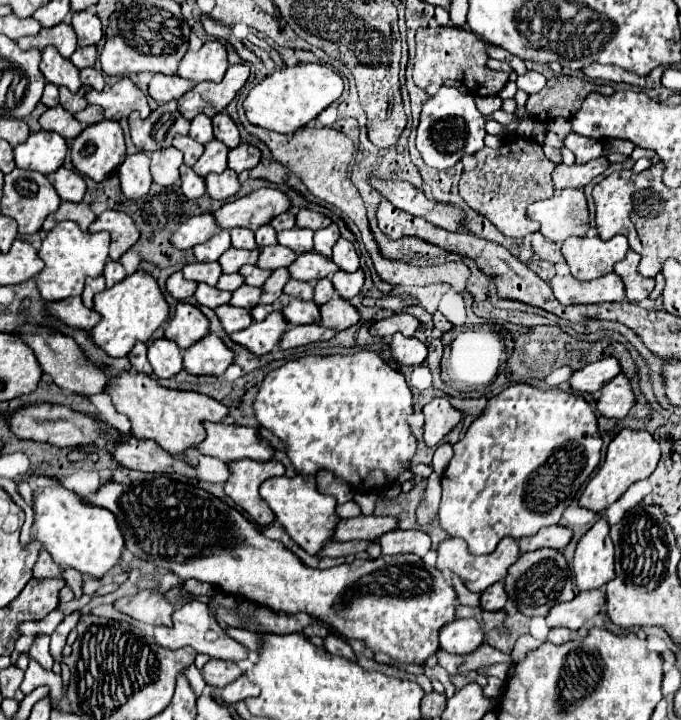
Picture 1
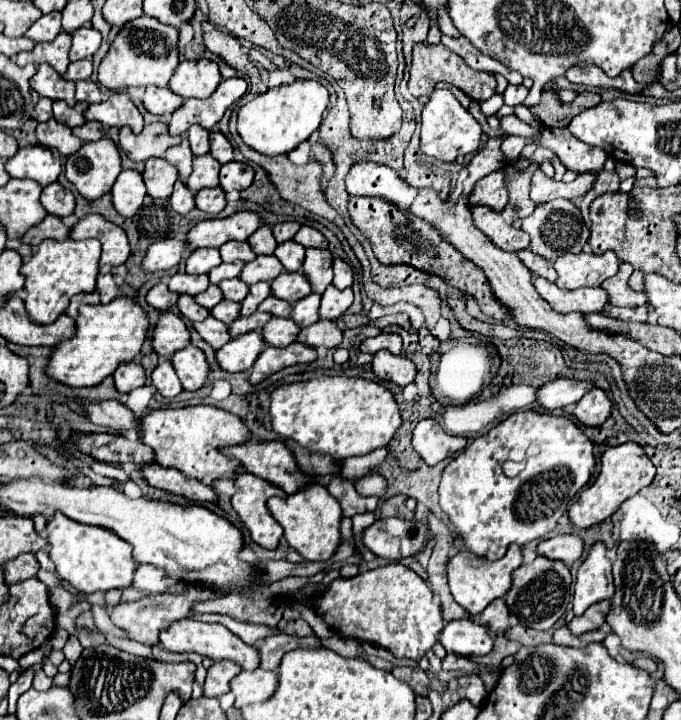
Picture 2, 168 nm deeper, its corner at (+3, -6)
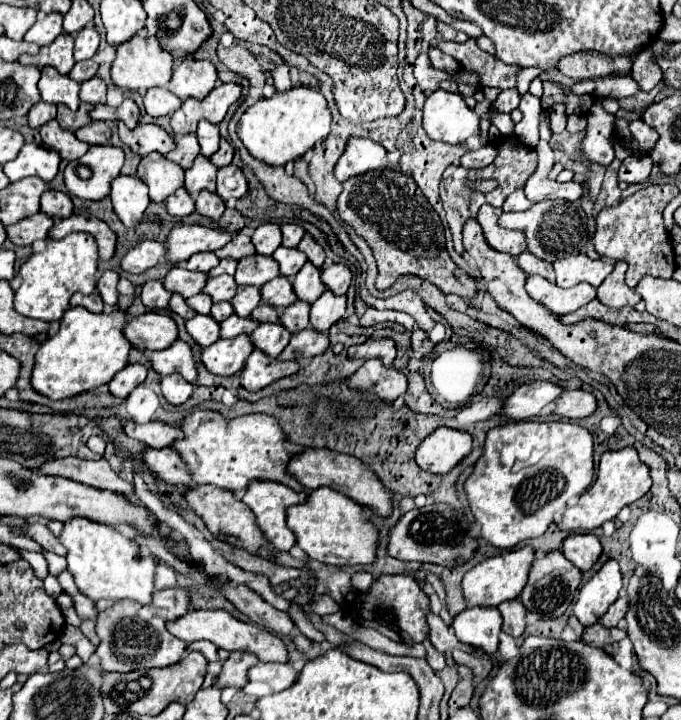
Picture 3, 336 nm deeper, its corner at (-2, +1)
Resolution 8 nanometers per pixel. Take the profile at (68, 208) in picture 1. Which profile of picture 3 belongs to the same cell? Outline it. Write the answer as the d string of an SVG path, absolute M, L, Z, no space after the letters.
M38 212L30 218L20 220L18 224L6 226L6 234L16 246L30 246L38 238L48 238L48 230L52 228L52 224L54 224L52 218Z

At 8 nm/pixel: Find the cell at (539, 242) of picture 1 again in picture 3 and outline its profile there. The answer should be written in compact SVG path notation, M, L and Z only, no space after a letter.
M522 252L522 254L518 256L518 266L520 266L520 270L524 270L526 274L538 274L538 276L554 282L552 264L544 262L544 260L536 258L536 256L532 256L530 252Z

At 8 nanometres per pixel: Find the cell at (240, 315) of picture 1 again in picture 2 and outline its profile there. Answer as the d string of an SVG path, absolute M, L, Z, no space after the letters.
M207 317L201 323L195 323L195 329L199 331L199 335L213 347L213 349L221 349L229 339L229 327L223 325L219 319L215 317Z

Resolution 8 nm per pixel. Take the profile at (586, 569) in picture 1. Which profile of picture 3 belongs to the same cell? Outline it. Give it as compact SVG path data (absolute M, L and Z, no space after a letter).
M608 560L602 570L580 588L578 602L574 604L574 616L582 626L596 624L608 610L608 606L618 598L624 584L620 566L616 560Z

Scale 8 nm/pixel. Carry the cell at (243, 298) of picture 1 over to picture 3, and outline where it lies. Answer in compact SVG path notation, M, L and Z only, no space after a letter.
M228 302L214 304L214 306L212 306L212 312L210 312L210 316L212 316L216 322L224 322L230 314L232 314L232 308L230 308Z

